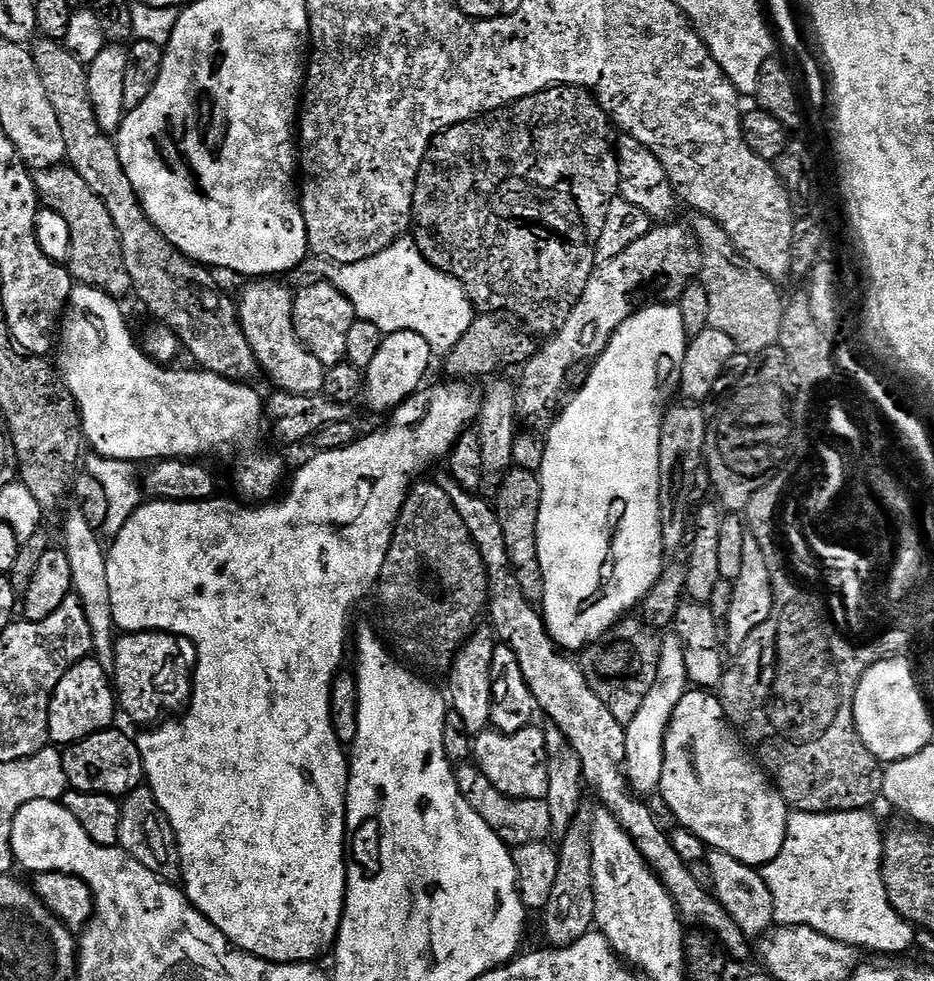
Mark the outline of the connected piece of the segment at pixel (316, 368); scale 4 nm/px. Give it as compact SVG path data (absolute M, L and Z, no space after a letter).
M272 278L249 283L252 285L241 294L238 304L240 328L254 350L259 371L265 372L279 391L289 392L291 396L323 393L325 366L302 346L294 328L293 289L276 283L280 282Z

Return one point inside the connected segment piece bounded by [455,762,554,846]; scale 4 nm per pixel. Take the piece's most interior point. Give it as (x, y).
(515, 821)

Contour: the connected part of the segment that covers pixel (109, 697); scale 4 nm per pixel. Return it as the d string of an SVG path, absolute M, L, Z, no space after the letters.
M94 658L78 662L58 682L48 711L48 739L53 745L77 744L96 732L113 727L112 719L118 716L118 697L109 673Z

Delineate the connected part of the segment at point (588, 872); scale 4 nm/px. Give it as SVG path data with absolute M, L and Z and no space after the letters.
M569 830L563 833L564 845L559 845L558 879L554 881L554 891L550 902L542 910L544 916L544 936L554 948L568 948L578 938L593 931L596 922L594 910L594 886L592 885L592 846L588 842L588 832Z

